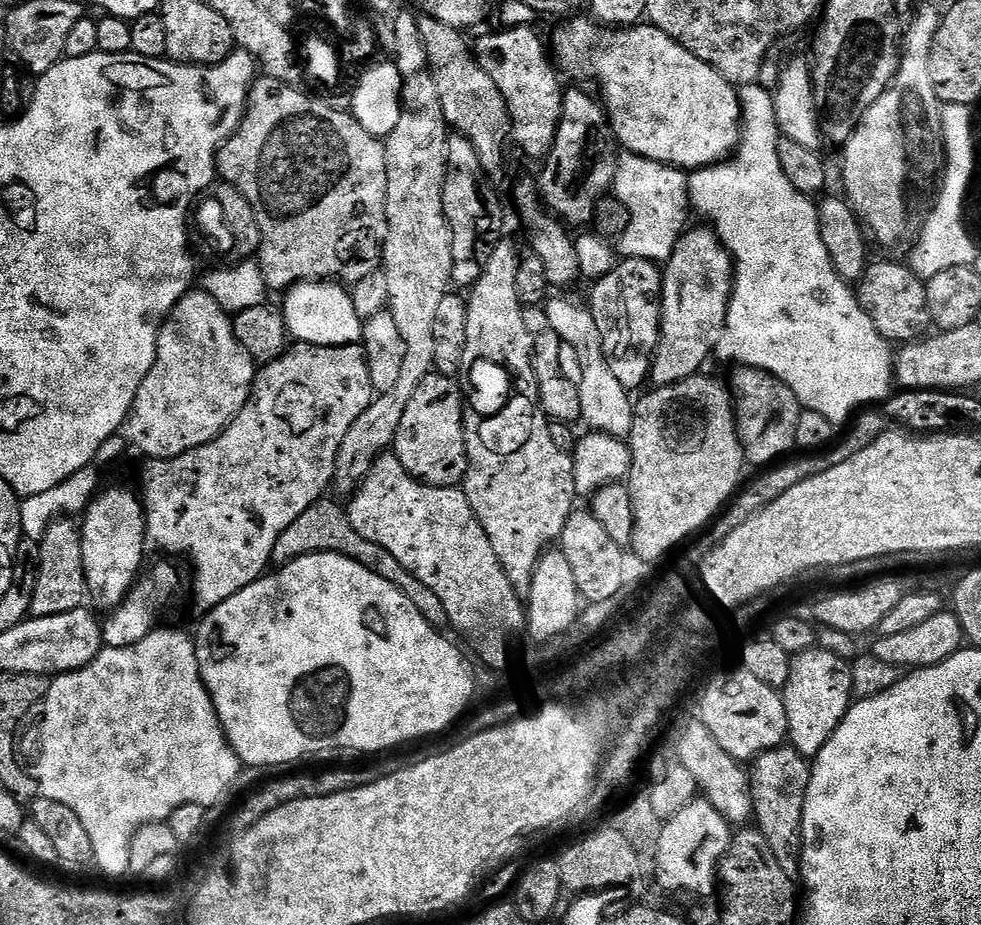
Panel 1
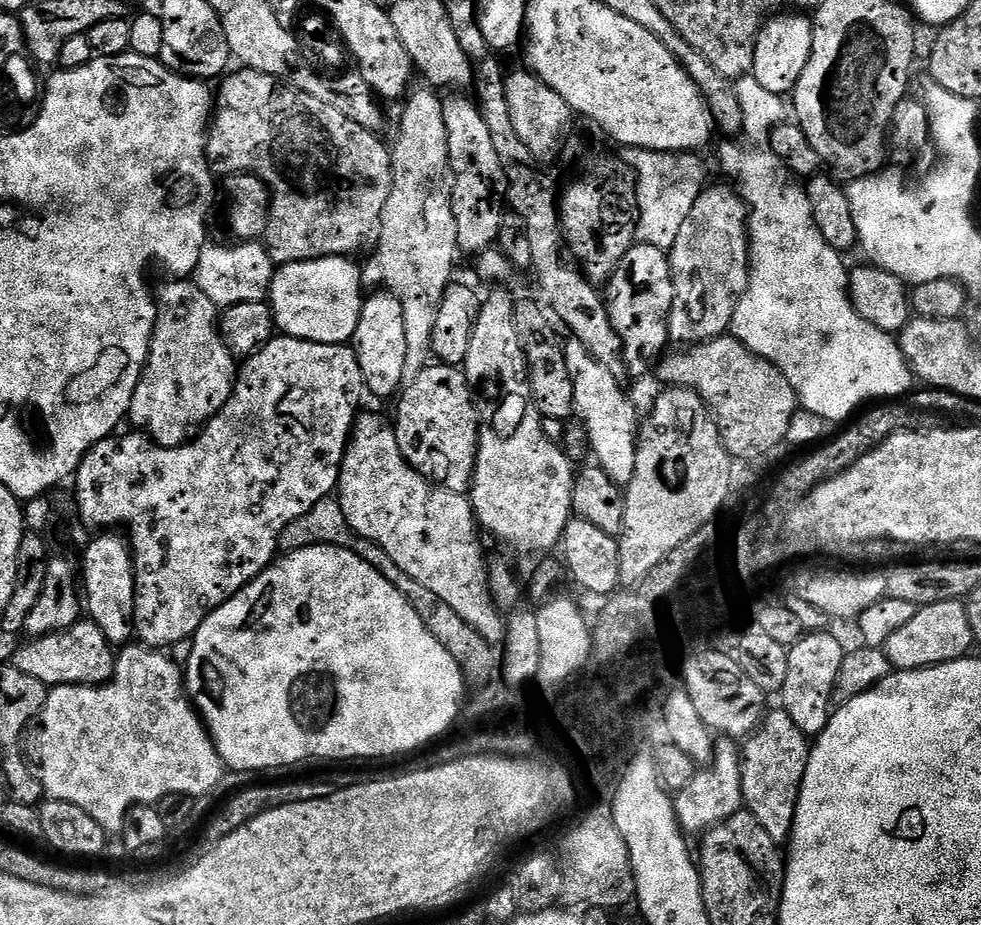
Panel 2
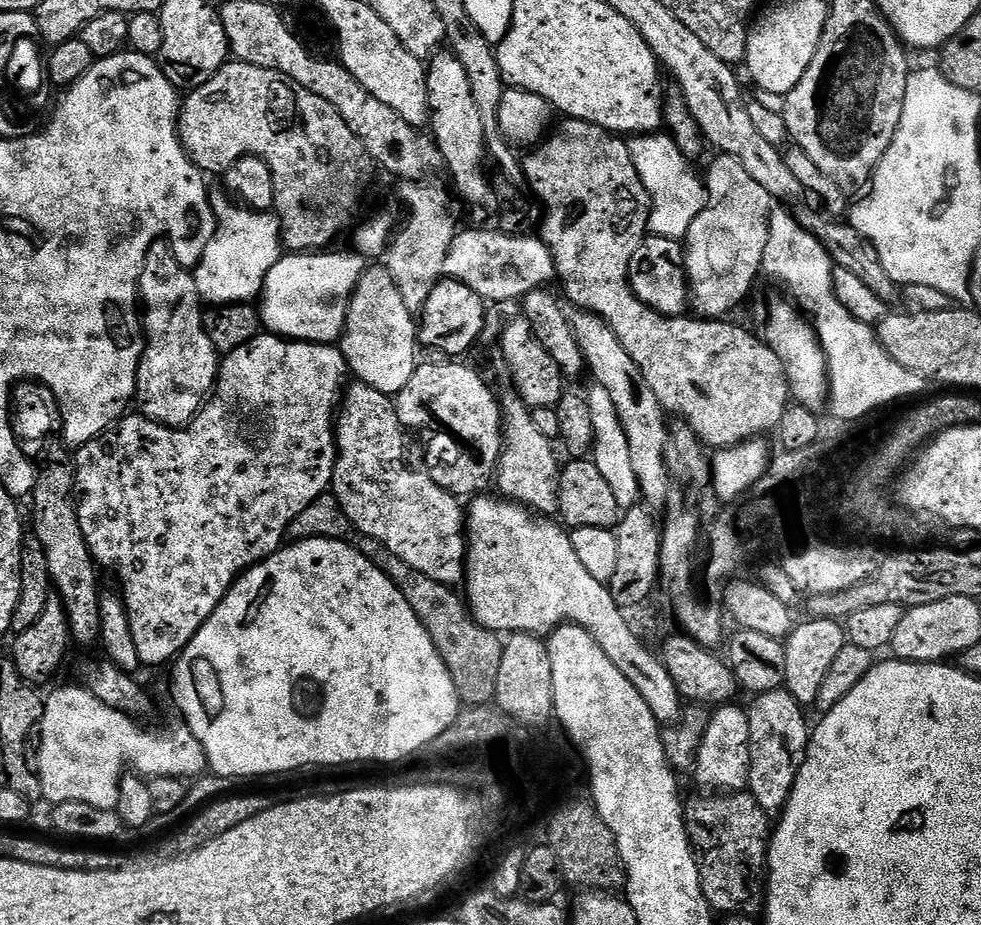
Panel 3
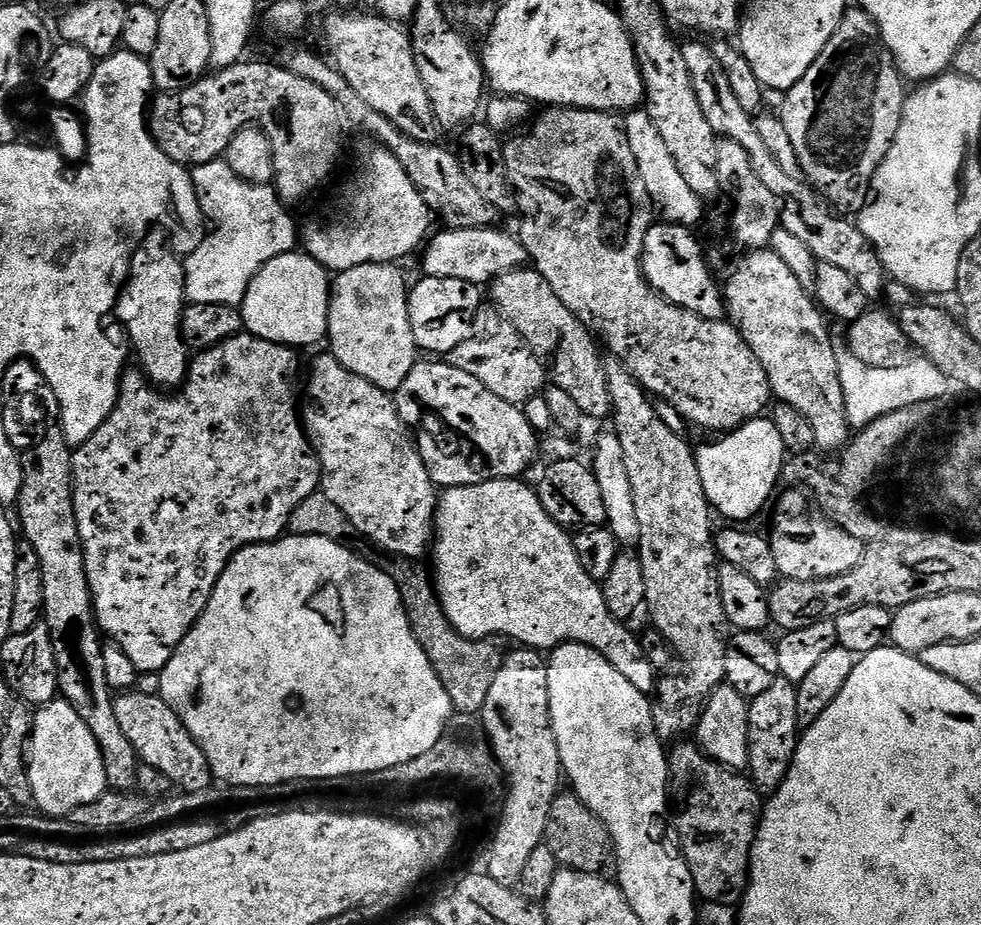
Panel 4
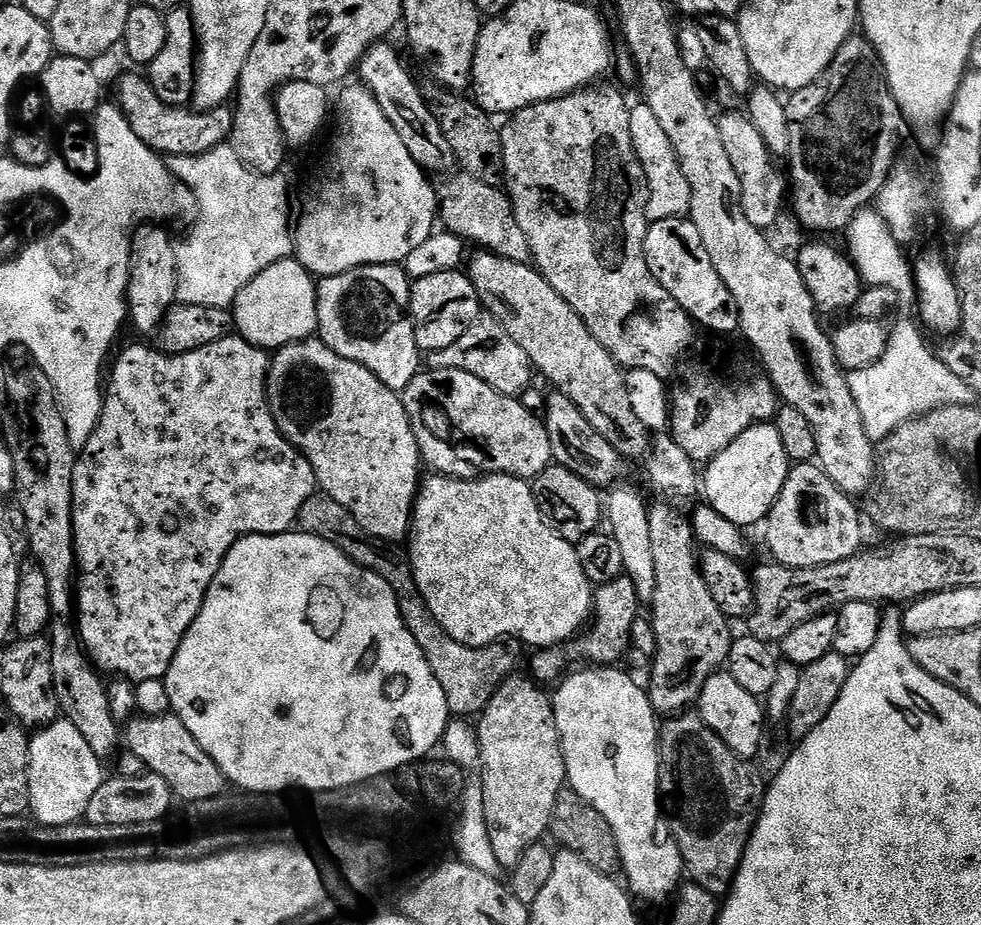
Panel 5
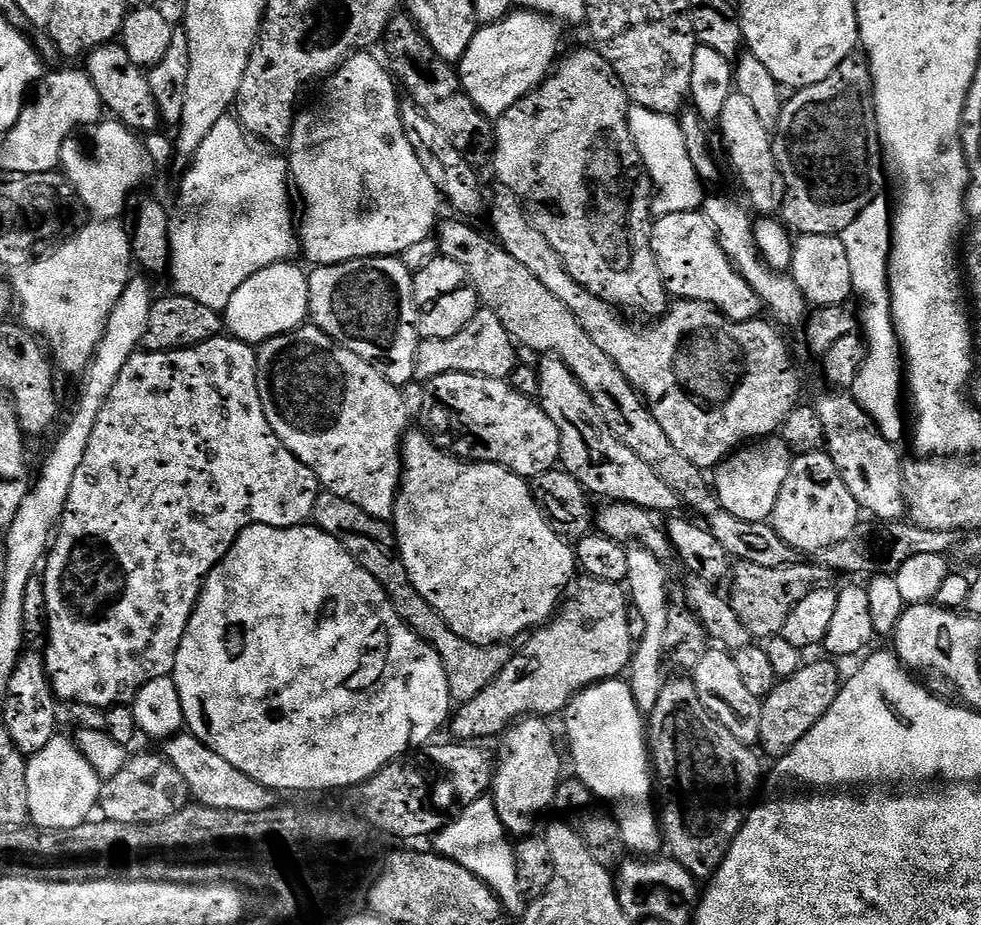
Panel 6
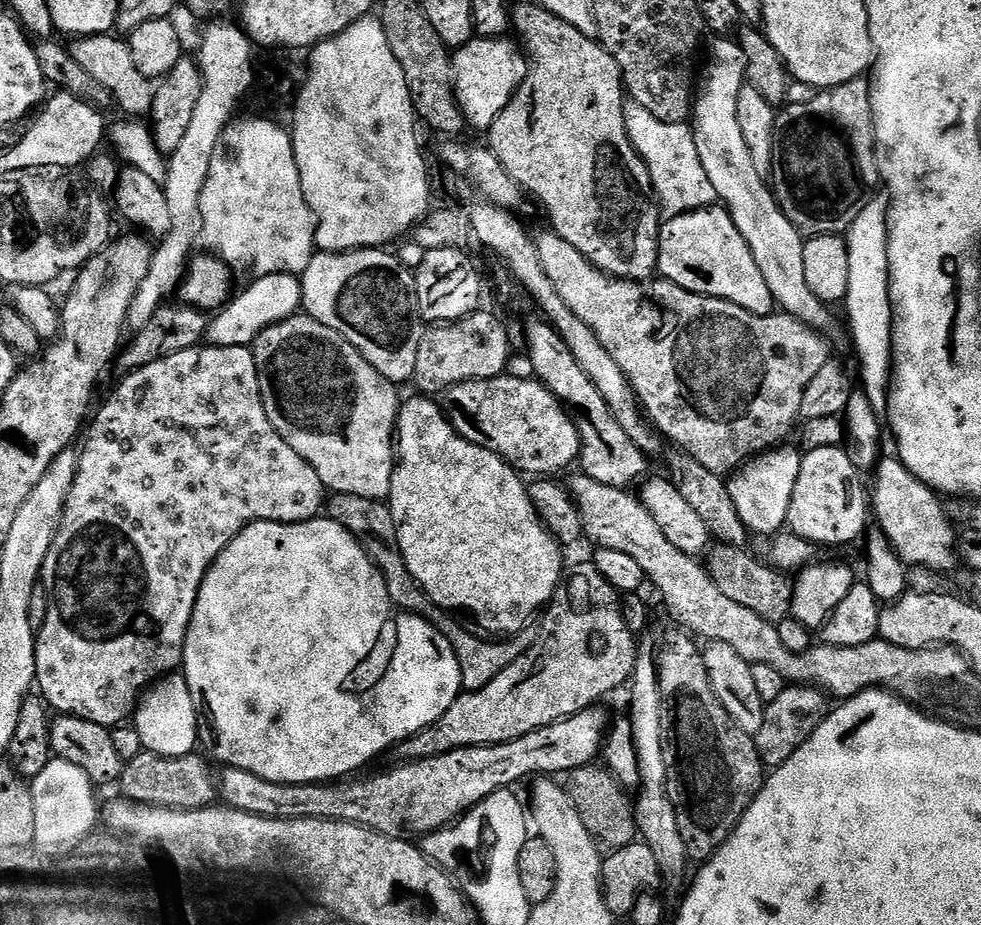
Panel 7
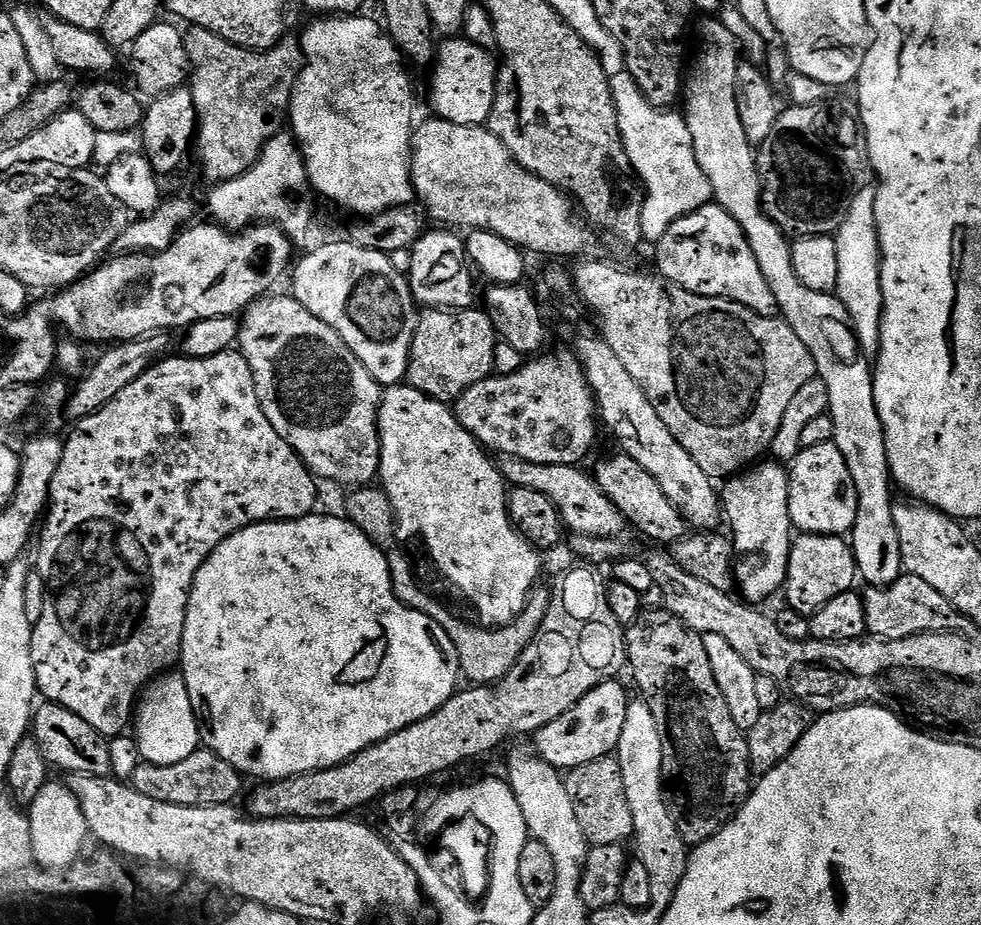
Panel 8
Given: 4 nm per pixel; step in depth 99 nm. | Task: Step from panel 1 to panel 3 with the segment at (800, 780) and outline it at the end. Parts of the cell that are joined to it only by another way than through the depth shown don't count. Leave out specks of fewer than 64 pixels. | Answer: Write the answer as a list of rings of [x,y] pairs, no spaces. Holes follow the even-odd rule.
[[[781,686],[761,692],[746,711],[750,722],[750,774],[747,791],[769,814],[783,812],[786,802],[800,773],[800,767],[808,754],[810,723],[804,717],[805,709],[793,698],[788,689]]]

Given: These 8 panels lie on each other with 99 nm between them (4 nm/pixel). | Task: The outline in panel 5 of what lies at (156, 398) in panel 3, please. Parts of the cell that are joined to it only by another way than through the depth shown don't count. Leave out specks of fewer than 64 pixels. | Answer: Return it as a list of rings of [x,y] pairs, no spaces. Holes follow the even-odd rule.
[[[148,222],[137,227],[132,233],[132,264],[128,267],[128,291],[126,293],[126,312],[133,324],[140,332],[155,333],[164,316],[177,303],[176,287],[178,286],[178,270],[176,269],[176,244],[168,237],[164,228],[156,228],[155,223]]]

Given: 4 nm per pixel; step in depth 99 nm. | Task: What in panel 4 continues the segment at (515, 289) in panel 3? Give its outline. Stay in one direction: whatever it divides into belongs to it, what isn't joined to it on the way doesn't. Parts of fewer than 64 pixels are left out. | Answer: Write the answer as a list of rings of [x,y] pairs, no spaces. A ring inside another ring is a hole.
[[[496,226],[474,230],[445,227],[440,230],[444,232],[437,231],[423,249],[423,275],[434,278],[458,278],[462,282],[484,286],[502,274],[525,267],[529,263],[528,251],[513,233],[511,236],[510,233],[499,232],[498,229]]]

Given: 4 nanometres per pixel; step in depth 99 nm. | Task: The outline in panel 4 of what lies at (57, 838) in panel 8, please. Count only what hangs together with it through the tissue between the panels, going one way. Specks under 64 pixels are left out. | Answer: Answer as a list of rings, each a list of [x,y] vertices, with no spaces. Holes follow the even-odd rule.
[[[63,698],[43,705],[35,713],[26,763],[28,781],[32,787],[32,804],[40,807],[37,809],[43,815],[67,817],[78,806],[86,806],[103,792],[109,791],[98,742],[90,727]]]

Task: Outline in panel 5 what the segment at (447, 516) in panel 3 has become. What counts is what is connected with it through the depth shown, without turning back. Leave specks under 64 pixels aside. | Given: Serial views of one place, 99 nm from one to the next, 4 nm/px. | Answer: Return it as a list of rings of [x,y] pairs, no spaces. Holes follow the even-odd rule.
[[[309,338],[296,340],[271,353],[268,365],[268,405],[274,414],[276,425],[280,427],[280,433],[310,462],[321,493],[334,498],[334,502],[346,506],[346,510],[350,510],[350,514],[354,514],[356,521],[367,530],[369,537],[377,536],[380,540],[400,541],[407,537],[412,527],[412,507],[416,504],[416,490],[422,479],[422,471],[420,472],[422,457],[418,442],[414,438],[414,430],[410,426],[410,418],[406,414],[406,406],[401,393],[390,390],[390,386],[386,386],[374,373],[366,370],[366,366],[362,366],[350,358],[342,358],[342,354],[334,354],[334,350],[330,350],[330,346],[326,346],[323,340]]]

